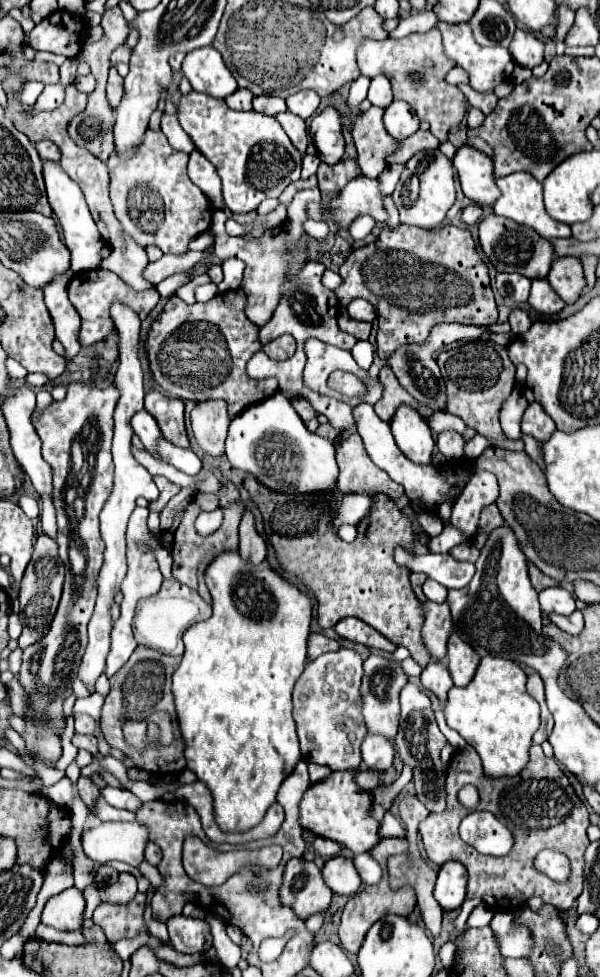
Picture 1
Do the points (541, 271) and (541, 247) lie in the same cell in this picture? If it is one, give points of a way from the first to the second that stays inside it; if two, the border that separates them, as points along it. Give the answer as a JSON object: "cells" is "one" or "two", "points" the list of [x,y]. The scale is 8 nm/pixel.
{"cells":"one","points":[[538,259]]}

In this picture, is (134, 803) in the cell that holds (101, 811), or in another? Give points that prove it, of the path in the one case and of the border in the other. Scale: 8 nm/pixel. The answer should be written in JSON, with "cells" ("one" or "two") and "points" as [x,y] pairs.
{"cells":"two","points":[[101,798],[104,798],[110,805],[113,805],[118,809],[125,809],[128,811],[135,812]]}

